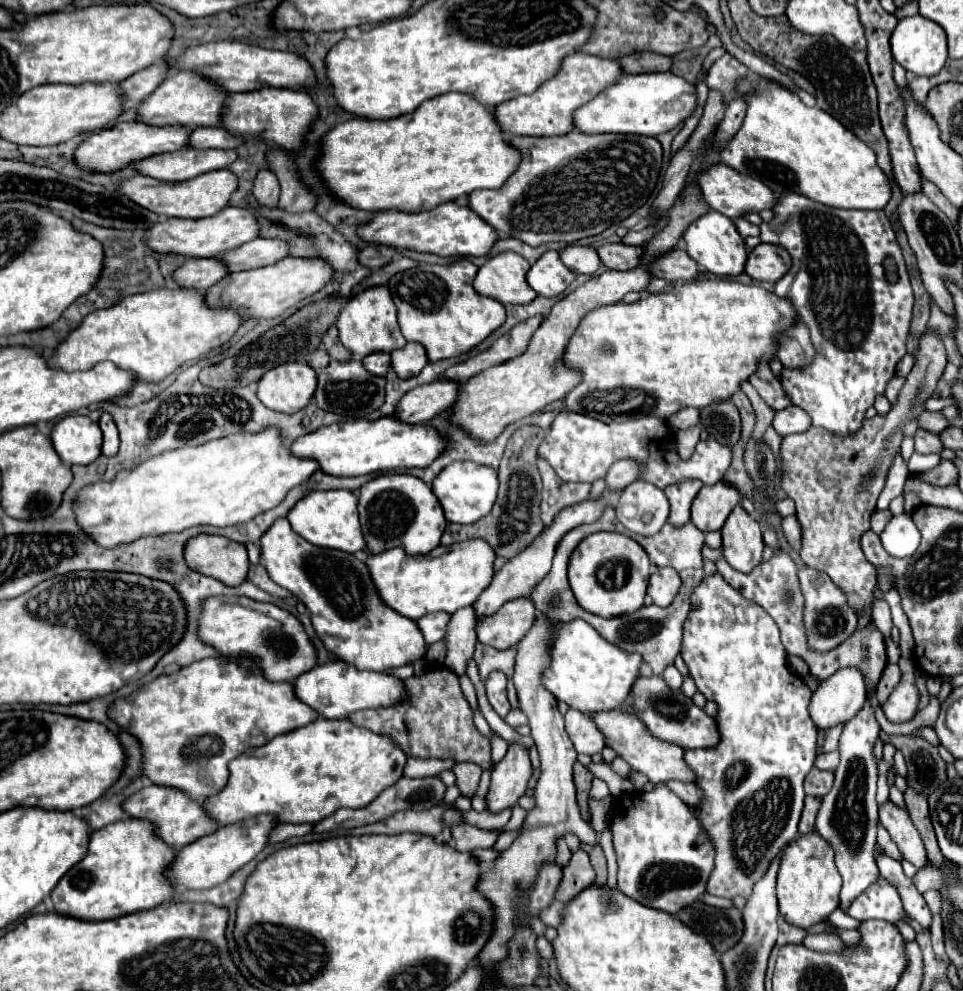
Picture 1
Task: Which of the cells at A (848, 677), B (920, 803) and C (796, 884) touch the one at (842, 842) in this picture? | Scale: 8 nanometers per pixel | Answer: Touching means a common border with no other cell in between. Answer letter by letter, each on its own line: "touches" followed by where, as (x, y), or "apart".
A: touches (855, 714)
B: apart
C: touches (834, 862)

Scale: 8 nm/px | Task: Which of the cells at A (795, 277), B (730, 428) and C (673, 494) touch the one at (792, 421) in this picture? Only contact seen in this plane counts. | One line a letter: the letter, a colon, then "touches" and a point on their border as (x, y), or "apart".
A: touches (804, 411)
B: apart
C: apart

